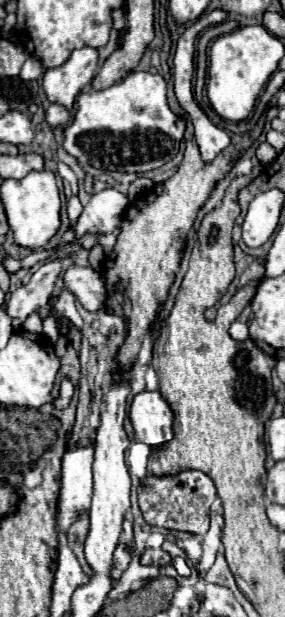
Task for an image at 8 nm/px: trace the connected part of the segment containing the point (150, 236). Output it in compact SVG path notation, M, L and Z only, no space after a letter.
M186 136L186 152L178 172L166 182L162 182L160 192L150 192L146 198L134 202L128 208L116 242L116 254L110 254L102 268L102 276L106 282L104 310L108 314L116 314L126 320L126 340L116 354L120 372L132 370L142 340L148 334L152 320L156 318L158 306L164 304L164 300L168 298L168 290L174 282L176 272L180 270L188 230L192 228L198 210L208 200L216 182L222 180L232 170L232 166L244 152L246 150L242 150L242 146L228 146L226 150L220 152L220 156L214 162L204 164L198 146L188 142Z

